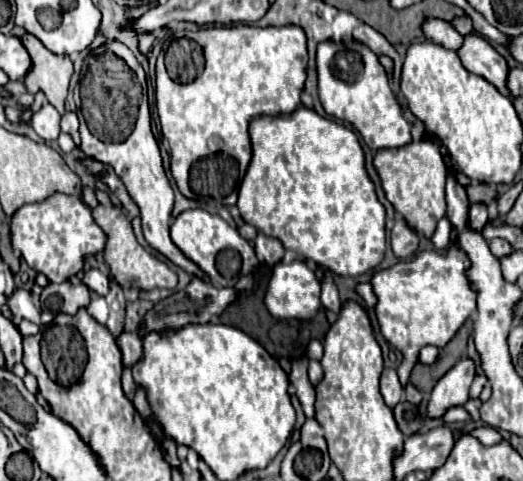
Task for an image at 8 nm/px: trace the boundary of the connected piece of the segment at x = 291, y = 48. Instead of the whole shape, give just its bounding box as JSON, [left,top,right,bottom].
[155,23,307,212]

